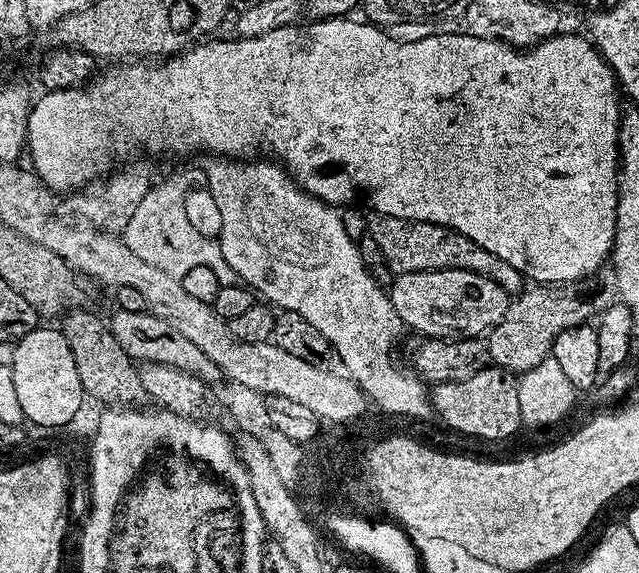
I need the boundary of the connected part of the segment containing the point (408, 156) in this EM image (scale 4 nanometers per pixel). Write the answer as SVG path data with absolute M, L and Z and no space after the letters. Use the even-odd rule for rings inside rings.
M332 17L332 18L329 18L329 19L314 19L314 20L311 20L311 21L310 21L310 22L309 22L309 23L310 23L310 24L311 24L311 25L302 25L302 24L303 24L303 23L295 23L295 24L292 24L292 25L285 25L285 26L284 26L284 27L280 27L280 28L279 28L279 29L273 29L273 30L272 30L272 31L268 31L268 32L267 32L267 33L266 33L266 34L264 34L264 35L263 35L263 36L262 36L262 37L238 37L238 38L237 38L237 39L233 39L233 40L234 40L234 41L214 41L214 40L215 40L215 39L206 39L206 40L203 40L203 41L202 41L202 42L201 42L201 43L199 43L199 44L197 44L197 45L191 45L191 46L190 46L190 48L188 48L188 49L184 49L184 50L182 50L182 52L181 52L181 53L179 53L179 54L177 54L177 55L170 55L170 56L167 56L167 57L166 57L166 58L165 58L165 59L162 59L162 60L159 60L159 61L158 61L158 62L157 62L157 63L154 63L154 64L151 64L151 65L154 65L154 66L152 66L152 67L151 67L151 69L149 69L149 67L148 67L148 66L146 66L146 65L149 65L149 64L146 64L146 63L118 63L118 64L115 64L115 65L114 65L114 66L113 66L113 67L110 67L110 68L107 68L107 69L110 69L110 70L108 70L108 71L107 71L107 73L106 73L106 74L104 74L104 75L103 75L103 77L98 77L98 78L96 78L96 79L95 79L95 81L93 81L93 79L90 79L90 80L87 80L87 81L86 81L86 82L85 82L85 84L83 84L83 85L82 85L82 86L81 86L81 87L75 87L75 88L73 88L73 89L56 89L56 90L53 90L53 91L46 91L46 92L43 92L43 93L42 93L42 94L41 94L41 95L42 95L42 96L43 96L43 97L42 97L42 98L40 98L40 99L39 99L39 101L38 101L38 98L37 98L37 100L35 100L35 101L34 101L34 102L33 102L33 105L32 105L32 108L31 108L31 110L30 110L30 118L29 118L29 119L28 119L28 123L27 123L27 124L26 124L26 135L27 135L27 138L28 138L28 157L29 157L29 153L30 153L30 157L31 157L31 159L32 159L32 160L34 160L34 165L33 165L33 164L32 164L32 169L33 169L33 172L35 172L35 173L37 173L37 175L38 175L38 178L39 178L39 180L41 180L41 181L42 181L42 183L43 183L43 185L45 185L45 186L46 186L46 188L47 188L47 189L49 189L49 190L51 190L51 191L53 191L53 192L54 192L54 193L55 193L55 194L58 194L58 195L63 195L63 194L62 194L62 193L66 193L66 195L70 195L70 194L73 194L73 193L74 193L74 192L75 192L75 191L78 191L78 190L81 190L81 189L82 189L82 188L83 188L83 187L86 187L86 186L89 186L89 185L90 185L90 184L91 184L91 183L94 183L94 182L97 182L97 181L98 181L98 180L99 180L99 178L101 178L101 177L102 177L102 176L103 176L103 175L106 175L106 174L109 174L109 173L110 173L110 172L111 172L111 169L112 169L112 166L113 166L113 165L114 165L114 164L112 164L112 163L113 163L113 161L114 161L114 156L116 156L116 155L117 155L117 153L118 153L118 141L119 141L119 143L120 143L120 144L122 144L122 145L126 145L126 144L130 144L130 145L131 145L131 147L132 147L132 148L134 148L134 149L147 149L147 151L145 151L145 152L146 152L146 153L147 153L147 154L150 154L150 155L155 155L155 154L154 154L154 153L194 153L194 152L196 152L196 151L197 151L197 149L203 149L203 151L204 151L204 152L206 152L206 153L214 153L214 154L210 154L210 155L217 155L217 156L218 156L218 157L219 157L219 158L222 158L222 159L250 159L250 158L253 158L253 157L254 157L254 156L255 156L255 155L258 155L258 154L261 154L261 153L258 153L258 152L260 152L260 151L261 151L261 149L267 149L267 151L268 151L268 152L270 152L270 153L275 153L275 155L274 155L274 154L270 154L270 155L273 155L273 156L274 156L274 157L275 157L275 158L277 158L277 160L278 160L278 161L279 161L279 162L281 162L281 164L282 164L282 165L283 165L283 166L284 166L284 168L285 168L285 170L286 170L286 172L287 172L287 173L289 173L289 174L290 174L290 176L291 176L291 177L293 177L293 179L294 179L294 181L295 181L295 182L296 182L296 183L297 183L297 184L298 184L298 185L301 185L301 186L302 186L302 188L303 188L303 189L305 189L305 190L306 190L306 192L307 192L307 193L311 193L311 195L312 195L312 196L313 196L313 197L319 197L319 199L320 199L320 200L321 200L321 201L324 201L324 202L326 202L326 204L328 204L328 205L332 205L332 206L335 206L335 207L346 207L346 206L349 206L349 205L350 205L350 204L351 204L351 203L354 203L354 202L357 202L357 201L354 201L354 200L356 200L356 199L357 199L357 197L366 197L366 201L367 201L367 203L368 203L368 204L370 204L370 205L371 205L371 206L370 206L370 207L369 207L369 208L370 208L370 209L371 209L371 210L373 210L373 212L375 212L375 213L383 213L383 214L384 214L384 215L396 215L396 216L397 216L397 217L399 217L399 218L400 218L400 219L416 219L416 220L417 220L417 221L431 221L431 222L432 222L432 223L436 223L436 224L437 224L437 225L448 225L448 226L450 226L450 228L451 228L451 229L455 229L455 230L456 230L456 231L460 231L460 232L461 232L461 233L463 233L463 234L464 234L464 235L468 235L468 239L472 239L472 240L473 240L473 241L475 241L475 242L476 242L476 243L480 243L480 247L484 247L484 248L485 248L485 249L487 249L487 250L488 250L488 251L492 251L492 255L500 255L500 259L504 259L504 260L505 260L505 261L507 261L507 262L508 262L508 263L512 263L512 267L516 267L516 268L517 268L517 269L519 269L519 270L520 270L520 271L521 271L521 272L522 272L522 273L523 273L523 274L524 274L524 275L525 275L525 276L526 276L526 277L527 277L527 278L529 278L529 280L530 280L530 281L531 281L531 282L534 282L534 283L578 283L578 282L581 282L581 280L580 280L580 279L581 279L581 277L586 277L586 276L588 276L588 275L589 275L589 273L594 273L594 272L596 272L596 271L597 271L597 269L598 269L598 268L600 268L600 267L601 267L601 265L602 265L602 260L604 260L604 262L605 262L605 261L606 261L606 260L607 260L607 258L609 258L609 257L610 257L610 256L611 256L611 245L612 245L612 243L613 243L613 239L614 239L614 213L615 213L615 211L616 211L616 207L617 207L617 175L618 175L618 164L619 164L619 152L618 152L618 125L619 125L619 118L620 118L620 108L619 108L619 109L618 109L618 93L619 93L619 97L620 97L620 86L619 86L619 84L618 84L618 82L617 82L617 80L616 80L616 78L615 78L615 76L614 76L614 73L613 73L613 71L612 71L612 70L611 70L611 69L610 69L610 65L609 65L609 63L608 63L608 62L607 62L607 61L606 61L606 60L604 60L604 58L602 58L602 55L601 55L601 53L599 53L599 52L598 52L598 50L597 50L597 49L595 49L595 48L594 48L594 46L593 46L593 44L591 44L591 42L590 42L590 41L589 41L589 40L587 40L587 38L586 38L586 37L585 37L585 36L582 36L582 37L583 37L583 38L582 38L582 37L577 37L577 35L576 35L576 34L574 34L574 33L566 33L566 32L567 32L567 31L562 31L562 32L559 32L559 33L558 33L558 34L557 34L557 35L555 35L555 36L552 36L552 37L547 37L547 38L546 38L546 40L544 40L544 41L539 41L539 42L538 42L538 44L537 44L537 45L532 45L532 46L529 46L529 48L527 48L527 49L526 49L526 50L525 50L525 51L519 51L519 50L518 50L518 49L517 49L517 48L515 48L515 46L512 46L512 45L505 45L505 44L504 44L504 42L503 42L503 41L493 41L493 40L492 40L492 39L484 39L484 38L483 38L483 37L473 37L473 35L471 35L471 34L470 34L470 33L467 33L467 32L465 32L465 31L459 31L459 33L443 33L443 31L437 31L437 32L436 32L436 33L434 33L434 34L432 34L432 36L431 36L431 37L430 37L430 38L424 38L424 39L420 39L420 40L419 40L419 41L418 41L418 42L399 42L399 41L397 41L397 40L396 40L396 38L394 38L394 37L392 37L392 36L390 36L390 34L389 34L389 32L386 32L386 31L383 31L383 30L382 30L382 29L381 29L381 28L379 28L379 26L377 26L377 25L375 25L375 24L373 24L373 23L365 23L365 24L366 24L366 25L361 25L361 23L360 23L360 22L358 22L358 21L350 21L350 20L354 20L354 19L347 19L347 18L346 18L346 17Z

